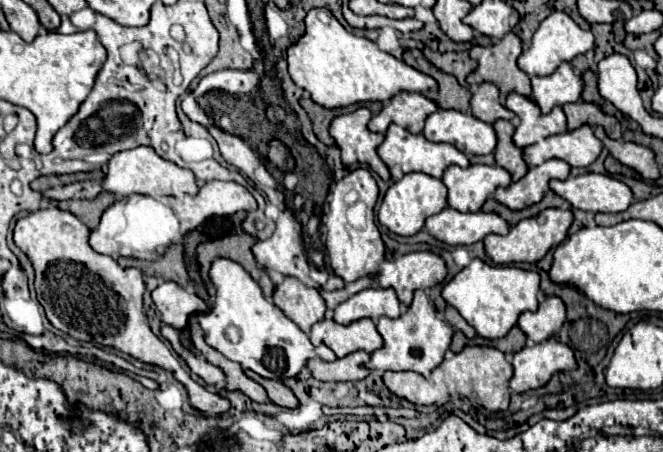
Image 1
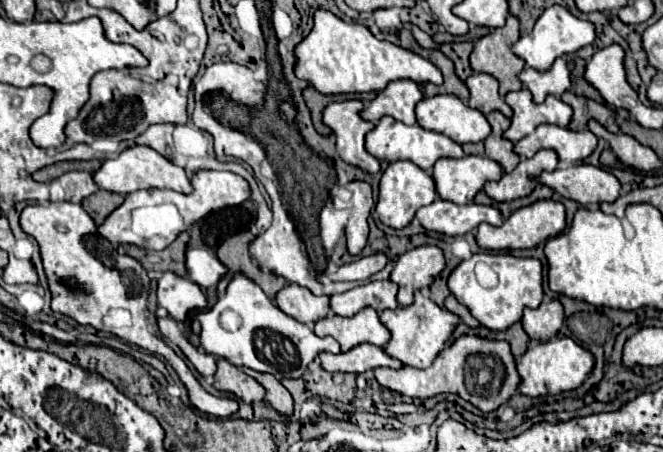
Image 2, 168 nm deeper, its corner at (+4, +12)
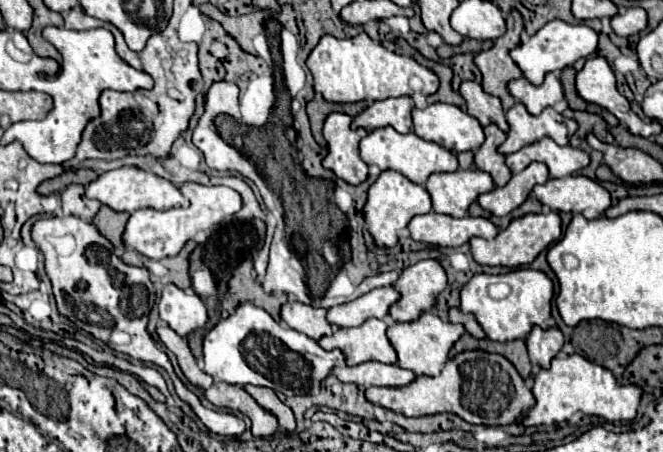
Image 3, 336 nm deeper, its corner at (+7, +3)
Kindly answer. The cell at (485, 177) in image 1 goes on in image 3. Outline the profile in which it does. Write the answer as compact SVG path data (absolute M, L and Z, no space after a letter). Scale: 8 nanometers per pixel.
M479 169L433 173L425 183L425 189L433 199L433 209L451 217L465 217L467 207L481 193L493 191L493 187L491 175Z

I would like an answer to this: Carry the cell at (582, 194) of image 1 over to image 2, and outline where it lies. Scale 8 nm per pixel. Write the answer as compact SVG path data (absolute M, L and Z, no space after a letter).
M590 164L542 172L540 182L582 206L614 202L620 196L620 182L610 172Z

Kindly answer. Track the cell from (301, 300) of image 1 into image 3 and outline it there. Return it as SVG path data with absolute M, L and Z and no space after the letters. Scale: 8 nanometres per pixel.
M287 301L281 307L281 319L291 327L307 337L313 337L315 341L323 335L331 335L331 325L325 319L325 309L315 309L311 305L299 303L299 301Z

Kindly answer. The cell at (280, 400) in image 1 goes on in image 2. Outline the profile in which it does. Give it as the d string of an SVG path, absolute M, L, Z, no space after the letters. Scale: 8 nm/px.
M242 368L248 376L252 376L256 382L260 382L262 386L264 386L264 390L266 390L266 400L268 400L268 404L276 410L276 412L280 412L280 414L284 414L284 416L292 416L292 412L294 412L294 406L292 406L292 396L290 396L290 392L272 376L272 374L262 374L262 372L252 372L250 368Z

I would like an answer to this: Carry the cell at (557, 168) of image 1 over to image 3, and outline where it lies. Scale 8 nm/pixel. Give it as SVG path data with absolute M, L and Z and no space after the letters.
M531 163L521 173L515 173L505 187L495 187L493 191L483 193L477 201L491 215L503 217L503 215L511 213L515 207L519 207L537 183L545 183L547 179L549 179L547 165Z

